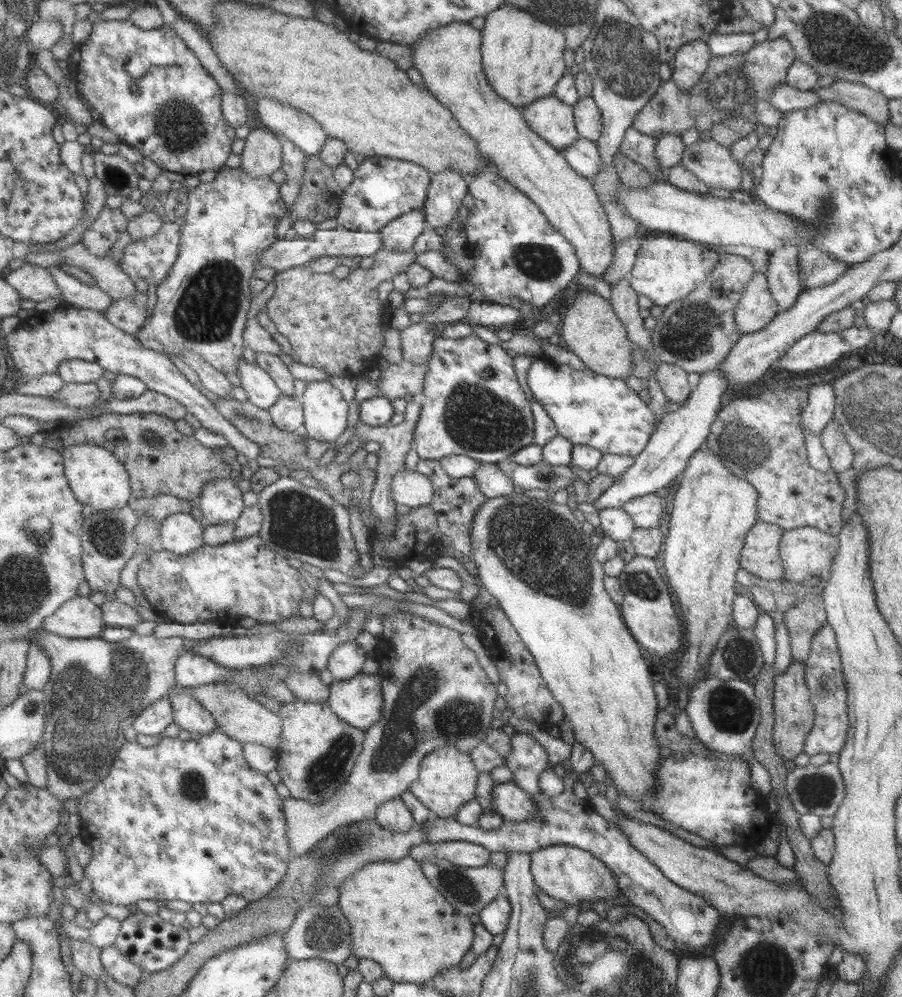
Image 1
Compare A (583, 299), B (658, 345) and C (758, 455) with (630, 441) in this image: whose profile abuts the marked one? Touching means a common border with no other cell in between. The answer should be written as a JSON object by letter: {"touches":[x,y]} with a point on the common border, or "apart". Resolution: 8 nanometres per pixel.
{"A":{"touches":[602,374]},"B":"apart","C":"apart"}

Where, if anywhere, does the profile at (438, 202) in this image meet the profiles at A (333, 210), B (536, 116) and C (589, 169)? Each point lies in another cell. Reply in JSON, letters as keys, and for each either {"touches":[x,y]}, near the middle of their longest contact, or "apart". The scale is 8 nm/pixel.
{"A":"apart","B":"apart","C":"apart"}

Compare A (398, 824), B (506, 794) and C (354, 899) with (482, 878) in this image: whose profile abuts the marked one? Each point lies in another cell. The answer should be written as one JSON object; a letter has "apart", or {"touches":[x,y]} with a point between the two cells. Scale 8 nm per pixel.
{"A":"apart","B":"apart","C":{"touches":[441,891]}}

